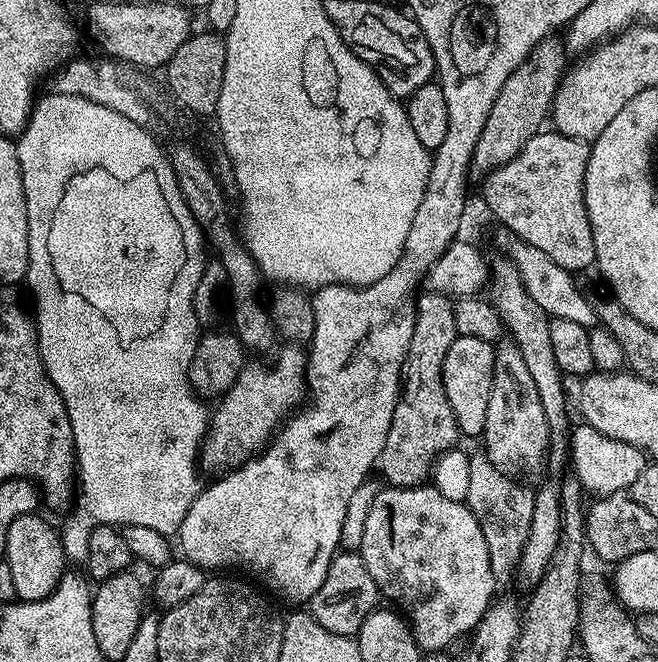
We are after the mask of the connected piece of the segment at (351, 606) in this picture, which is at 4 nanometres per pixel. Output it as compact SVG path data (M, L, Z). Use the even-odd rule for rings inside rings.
M337 551L336 557L330 562L326 582L318 586L318 594L314 594L310 601L310 614L318 626L334 634L355 637L362 622L366 622L369 614L376 611L382 597L374 578L370 578L370 570L366 570L366 562L359 551L344 551Z

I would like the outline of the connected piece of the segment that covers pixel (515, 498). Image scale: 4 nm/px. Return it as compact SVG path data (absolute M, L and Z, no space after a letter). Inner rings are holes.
M473 455L470 459L470 490L468 491L468 509L478 518L486 546L490 550L491 572L498 582L510 580L520 561L520 543L522 534L528 531L532 517L533 493L523 488L511 476L505 476L488 460L487 455ZM500 564L500 568L496 568Z

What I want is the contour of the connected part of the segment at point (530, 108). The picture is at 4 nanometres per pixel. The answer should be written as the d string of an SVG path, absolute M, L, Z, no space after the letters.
M556 34L547 36L545 40L538 42L538 46L534 46L534 50L530 50L530 54L522 62L522 66L518 66L518 70L514 70L514 74L510 74L510 78L506 78L502 90L498 90L498 98L494 98L494 106L490 106L490 114L486 114L486 126L482 126L482 134L474 146L470 169L473 177L483 178L489 172L498 170L498 166L504 166L510 158L514 158L520 153L522 146L526 146L526 142L530 138L534 138L545 127L552 110L552 100L560 91L560 82L566 72L564 56L566 57L565 41Z

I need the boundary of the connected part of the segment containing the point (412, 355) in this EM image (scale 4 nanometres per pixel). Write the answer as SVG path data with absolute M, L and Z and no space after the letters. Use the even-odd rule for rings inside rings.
M424 292L416 302L416 321L414 338L410 338L410 350L404 359L404 371L400 386L400 399L394 406L394 418L390 422L390 434L386 434L386 443L382 445L382 454L376 460L378 472L384 475L383 483L394 488L416 488L425 483L432 475L432 466L436 457L450 448L457 447L462 433L450 410L450 398L446 398L446 386L442 382L442 370L446 362L446 350L456 341L454 326L454 303L449 297L437 292Z

